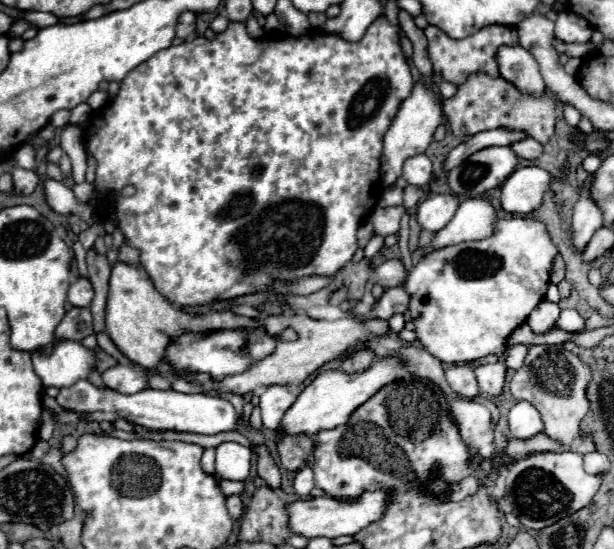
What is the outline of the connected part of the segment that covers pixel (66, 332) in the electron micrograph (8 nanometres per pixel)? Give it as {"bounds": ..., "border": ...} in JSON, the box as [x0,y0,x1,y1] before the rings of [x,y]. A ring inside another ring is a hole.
{"bounds":[56,308,94,340],"border":[[[70,308],[60,324],[56,326],[56,338],[68,338],[68,340],[82,340],[90,334],[94,334],[92,328],[92,314],[88,308]]]}

